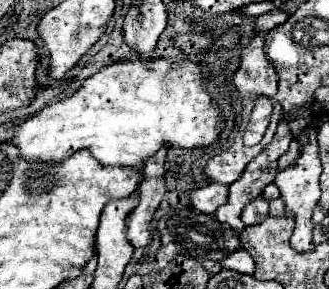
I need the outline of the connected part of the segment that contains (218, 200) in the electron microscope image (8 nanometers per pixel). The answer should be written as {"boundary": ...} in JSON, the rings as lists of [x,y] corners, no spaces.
{"boundary":[[[210,183],[206,187],[192,191],[192,207],[208,215],[214,215],[216,209],[226,201],[228,201],[228,187],[222,183]]]}

